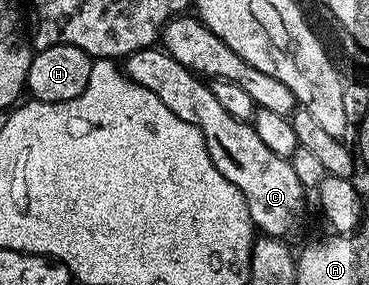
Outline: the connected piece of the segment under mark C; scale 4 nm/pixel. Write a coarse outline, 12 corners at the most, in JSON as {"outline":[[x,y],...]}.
{"outline":[[159,47],[123,75],[202,134],[255,231],[288,238],[304,184],[251,123]]}

